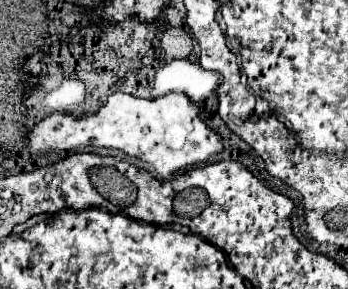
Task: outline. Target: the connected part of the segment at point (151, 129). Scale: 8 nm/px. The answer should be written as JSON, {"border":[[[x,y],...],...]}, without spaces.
{"border":[[[112,93],[108,103],[96,115],[76,119],[66,113],[54,113],[36,125],[28,139],[32,153],[70,151],[88,145],[120,149],[150,163],[164,179],[170,179],[176,171],[196,163],[206,163],[212,155],[224,151],[222,137],[204,125],[196,107],[182,93],[168,93],[158,99],[138,99],[128,93]]]}

